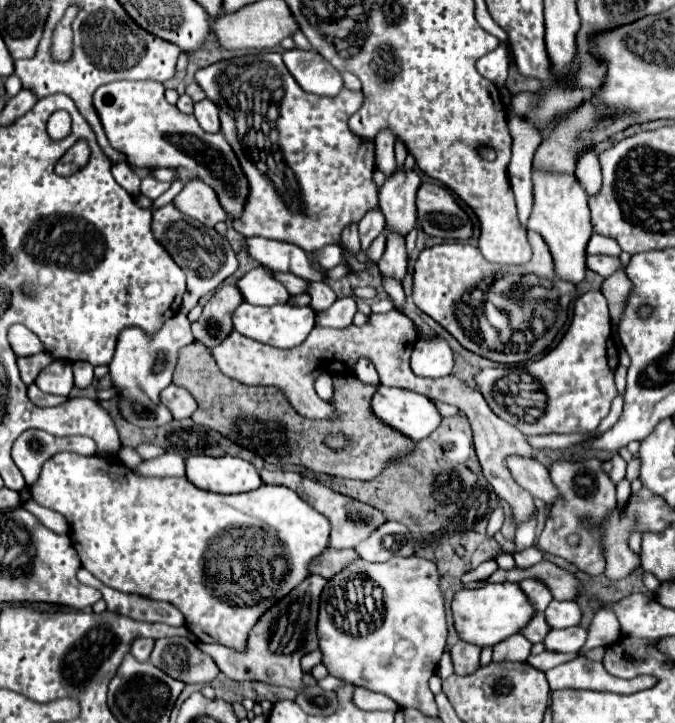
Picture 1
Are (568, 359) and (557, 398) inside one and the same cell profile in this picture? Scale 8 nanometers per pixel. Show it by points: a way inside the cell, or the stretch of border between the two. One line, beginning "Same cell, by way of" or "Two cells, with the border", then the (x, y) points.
Same cell, by way of (560, 378)

